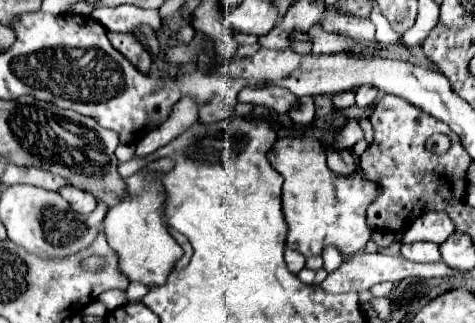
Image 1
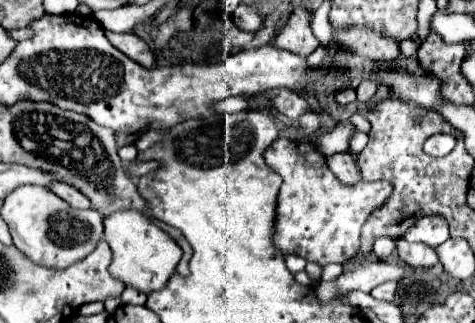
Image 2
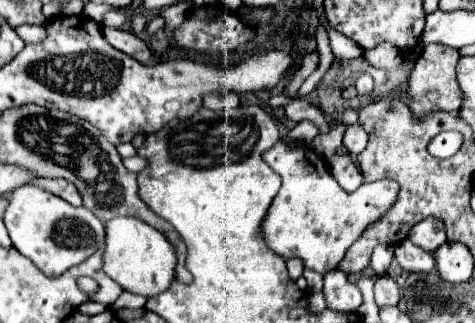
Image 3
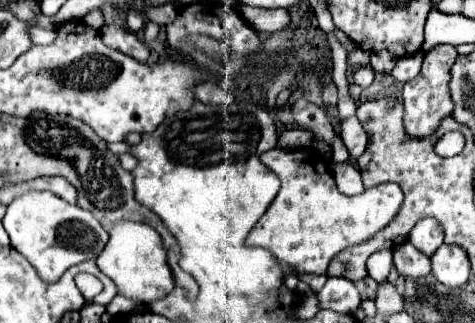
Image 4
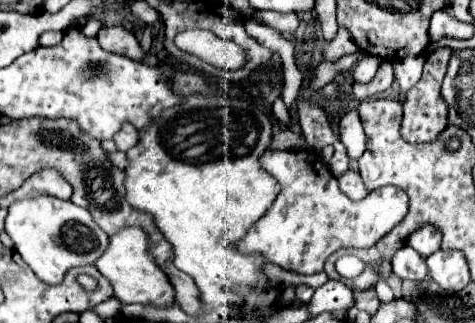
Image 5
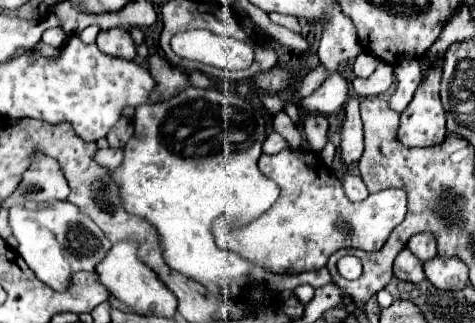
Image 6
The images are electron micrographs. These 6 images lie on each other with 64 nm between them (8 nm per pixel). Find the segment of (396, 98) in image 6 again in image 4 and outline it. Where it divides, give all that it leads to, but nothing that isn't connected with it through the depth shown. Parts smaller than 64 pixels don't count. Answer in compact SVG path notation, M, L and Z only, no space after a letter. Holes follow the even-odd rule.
M418 52L416 56L404 56L404 58L396 60L396 66L392 70L392 75L396 81L405 84L420 72L422 60L424 60L422 52Z

